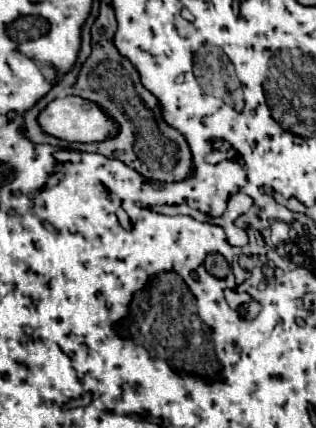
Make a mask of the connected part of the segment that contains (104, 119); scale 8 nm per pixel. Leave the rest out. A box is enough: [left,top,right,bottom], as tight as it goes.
[39,97,117,143]

